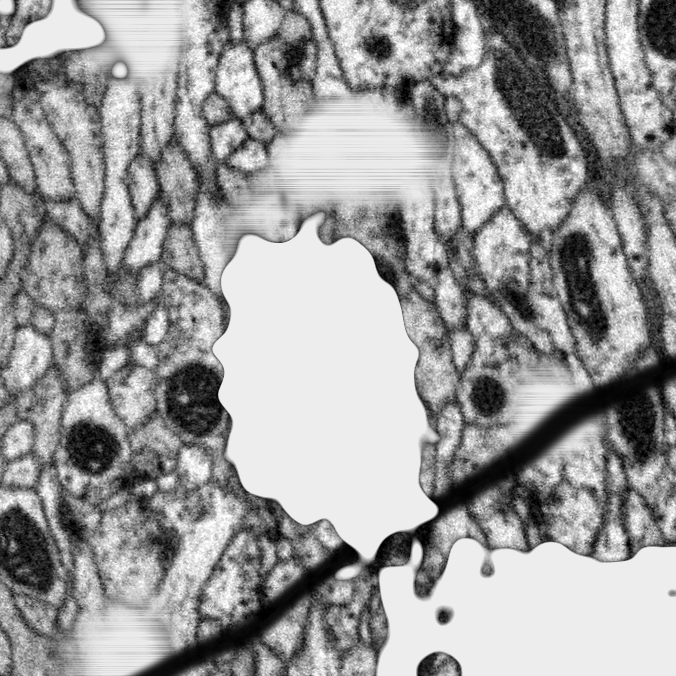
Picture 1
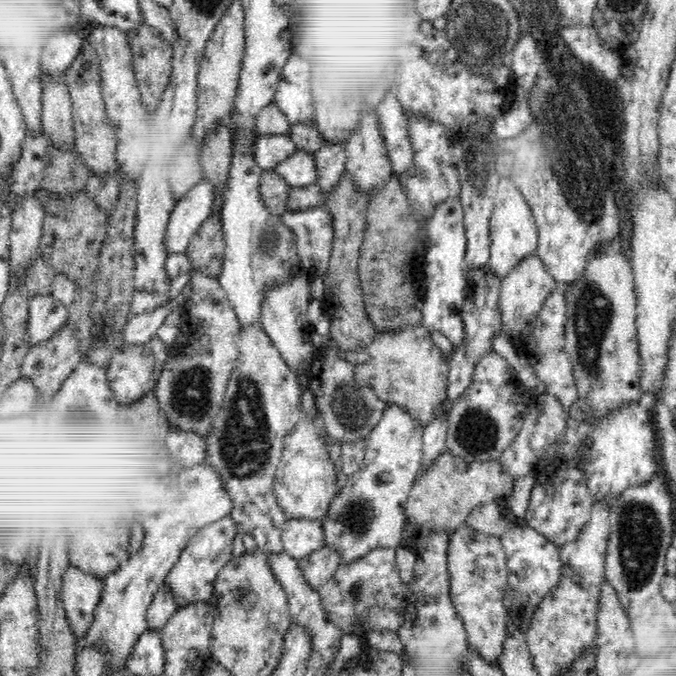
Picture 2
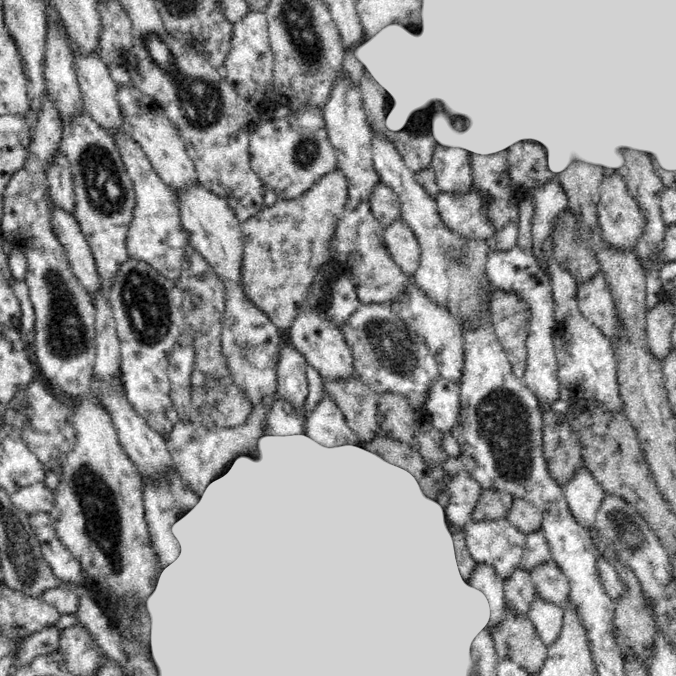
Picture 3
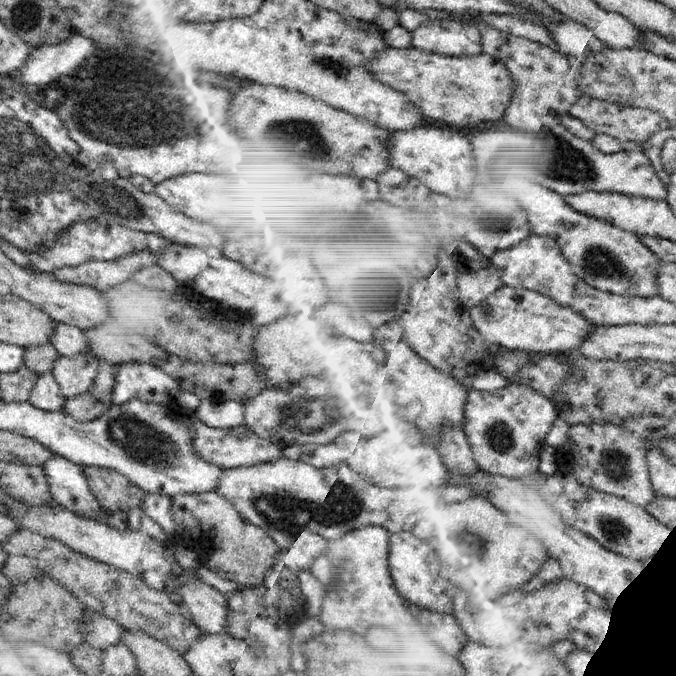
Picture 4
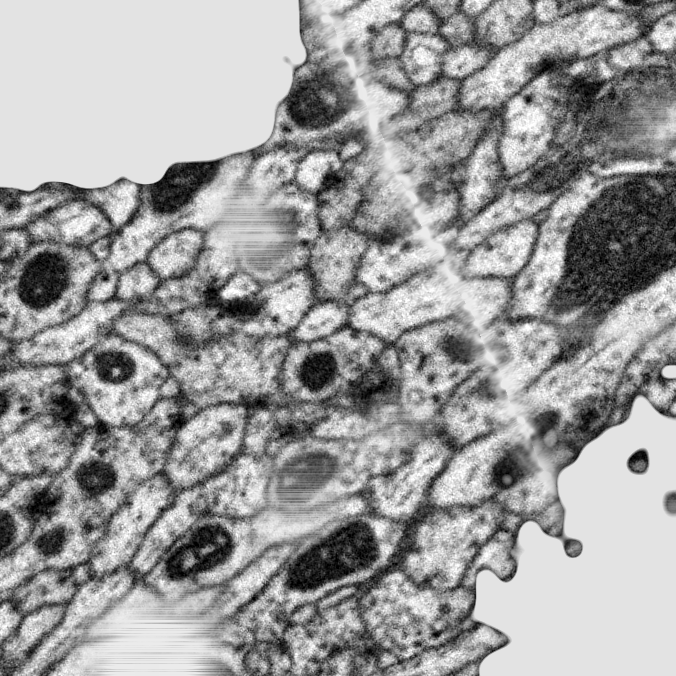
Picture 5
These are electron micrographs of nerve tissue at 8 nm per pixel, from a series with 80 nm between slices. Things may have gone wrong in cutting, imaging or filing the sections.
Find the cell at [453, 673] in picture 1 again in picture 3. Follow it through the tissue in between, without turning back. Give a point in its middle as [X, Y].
[232, 4]

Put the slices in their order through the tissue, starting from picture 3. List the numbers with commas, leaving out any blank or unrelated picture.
3, 5, 4, 2, 1

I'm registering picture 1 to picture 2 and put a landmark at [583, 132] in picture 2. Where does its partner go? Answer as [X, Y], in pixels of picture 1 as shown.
[527, 64]

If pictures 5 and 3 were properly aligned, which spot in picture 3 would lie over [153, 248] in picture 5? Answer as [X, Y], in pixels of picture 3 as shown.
[407, 223]

